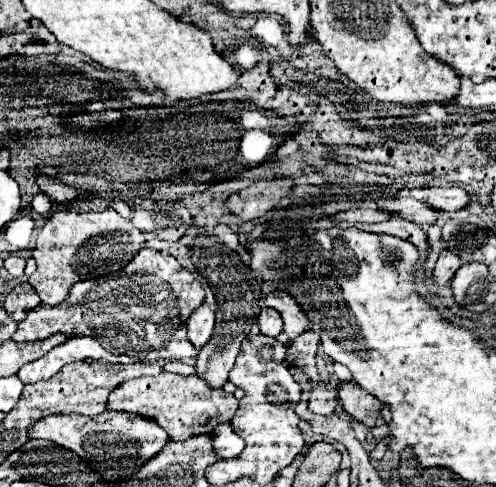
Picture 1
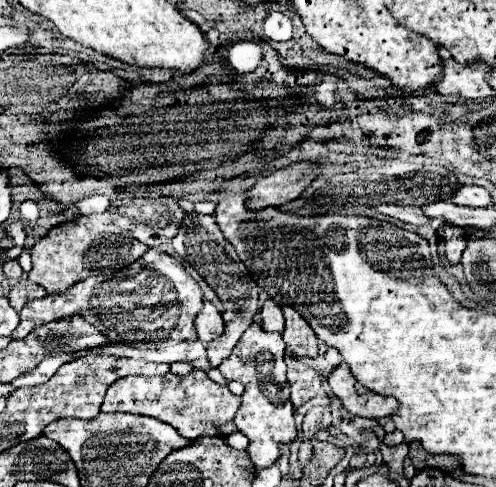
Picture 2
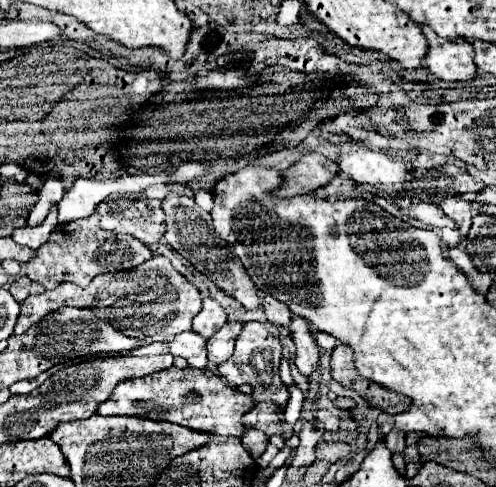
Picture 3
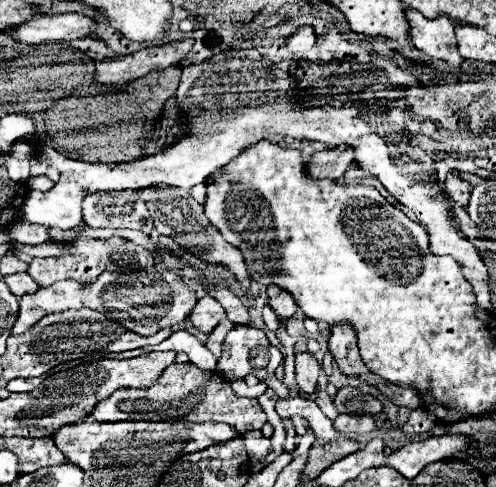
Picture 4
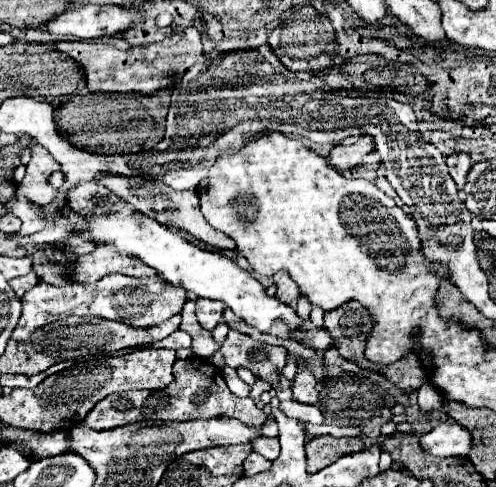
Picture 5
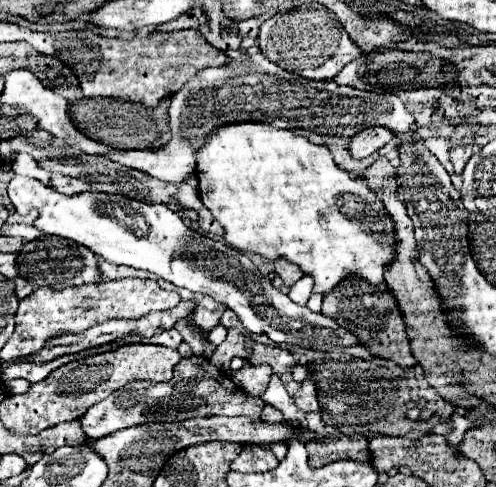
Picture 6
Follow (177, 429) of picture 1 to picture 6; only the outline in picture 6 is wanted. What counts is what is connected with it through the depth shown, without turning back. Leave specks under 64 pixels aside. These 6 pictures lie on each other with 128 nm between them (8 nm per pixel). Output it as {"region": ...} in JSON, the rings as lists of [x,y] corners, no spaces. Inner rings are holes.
{"region":[[[200,356],[182,358],[174,366],[174,378],[166,384],[148,384],[146,380],[140,380],[136,384],[128,384],[128,388],[120,388],[112,392],[102,402],[88,408],[88,412],[80,418],[82,430],[88,438],[102,438],[116,430],[138,426],[144,422],[156,422],[156,420],[188,420],[196,416],[246,416],[252,420],[260,420],[260,412],[264,408],[262,398],[244,396],[236,384],[232,384],[230,378],[226,378],[226,388],[222,386],[222,376],[218,368]]]}

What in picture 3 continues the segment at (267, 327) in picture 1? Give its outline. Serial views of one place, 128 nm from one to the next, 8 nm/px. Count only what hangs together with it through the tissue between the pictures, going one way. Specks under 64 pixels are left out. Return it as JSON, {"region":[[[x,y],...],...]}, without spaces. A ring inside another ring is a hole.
{"region":[[[264,296],[264,314],[266,314],[266,320],[272,322],[274,326],[280,326],[280,328],[288,328],[288,320],[292,316],[292,312],[288,312],[288,306],[280,304],[274,296]]]}

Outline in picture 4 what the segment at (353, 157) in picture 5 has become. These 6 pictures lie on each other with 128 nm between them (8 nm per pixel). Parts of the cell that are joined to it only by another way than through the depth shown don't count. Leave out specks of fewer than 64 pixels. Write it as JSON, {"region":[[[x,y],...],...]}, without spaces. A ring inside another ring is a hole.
{"region":[[[334,148],[316,152],[306,162],[306,172],[312,180],[338,180],[352,164],[352,148]]]}

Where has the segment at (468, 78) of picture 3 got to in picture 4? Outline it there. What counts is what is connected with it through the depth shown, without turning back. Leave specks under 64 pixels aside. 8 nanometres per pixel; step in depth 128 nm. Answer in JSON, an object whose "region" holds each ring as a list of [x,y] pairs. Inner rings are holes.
{"region":[[[406,10],[406,16],[410,22],[410,40],[414,48],[422,50],[430,58],[444,60],[452,70],[458,70],[462,66],[464,58],[458,54],[458,42],[452,20],[442,16],[440,20],[428,20],[412,10]]]}

